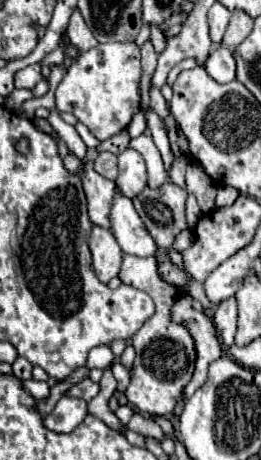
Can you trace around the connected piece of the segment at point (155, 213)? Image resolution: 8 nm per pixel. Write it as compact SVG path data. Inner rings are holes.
M164 183L162 189L146 187L142 195L134 197L134 207L142 217L146 229L158 247L170 249L174 239L188 227L184 217L184 203L188 191L174 183Z

